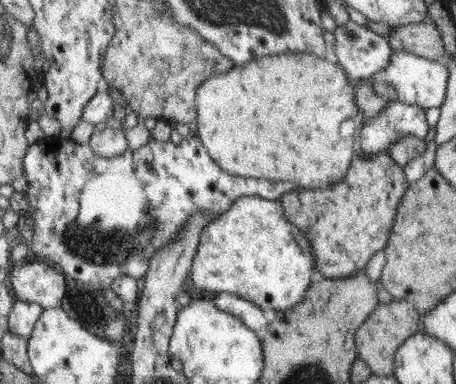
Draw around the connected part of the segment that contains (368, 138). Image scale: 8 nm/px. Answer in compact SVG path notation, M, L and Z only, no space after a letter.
M388 101L388 108L382 113L374 119L366 118L357 150L367 155L389 152L393 142L409 134L423 140L430 127L425 110L402 101Z

